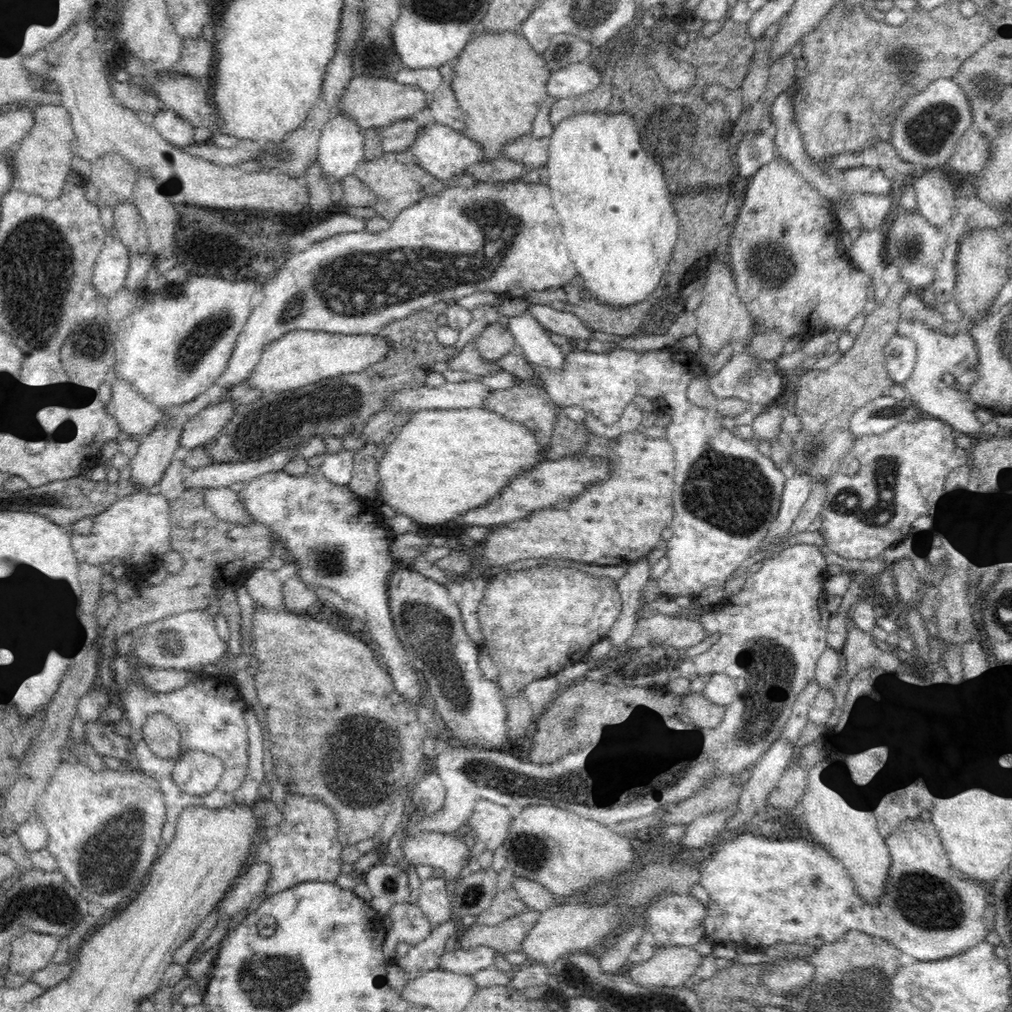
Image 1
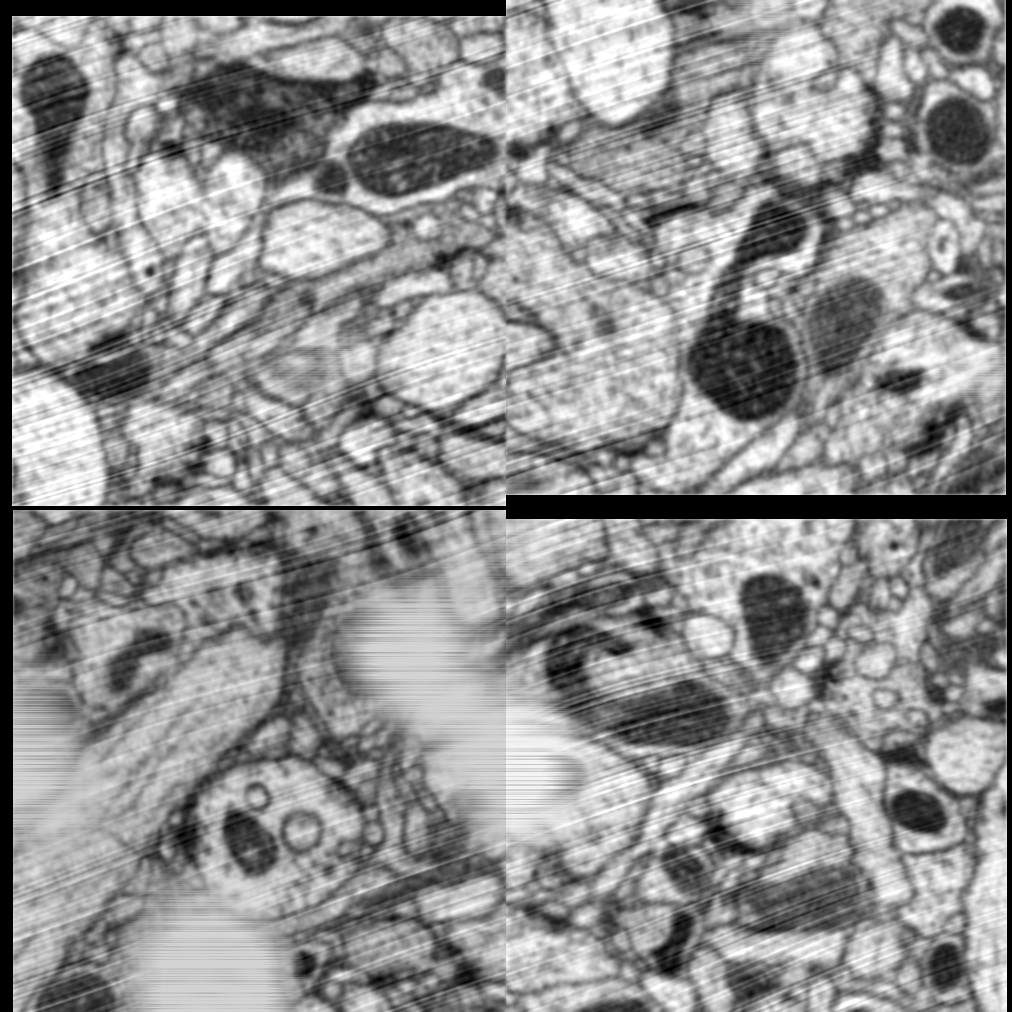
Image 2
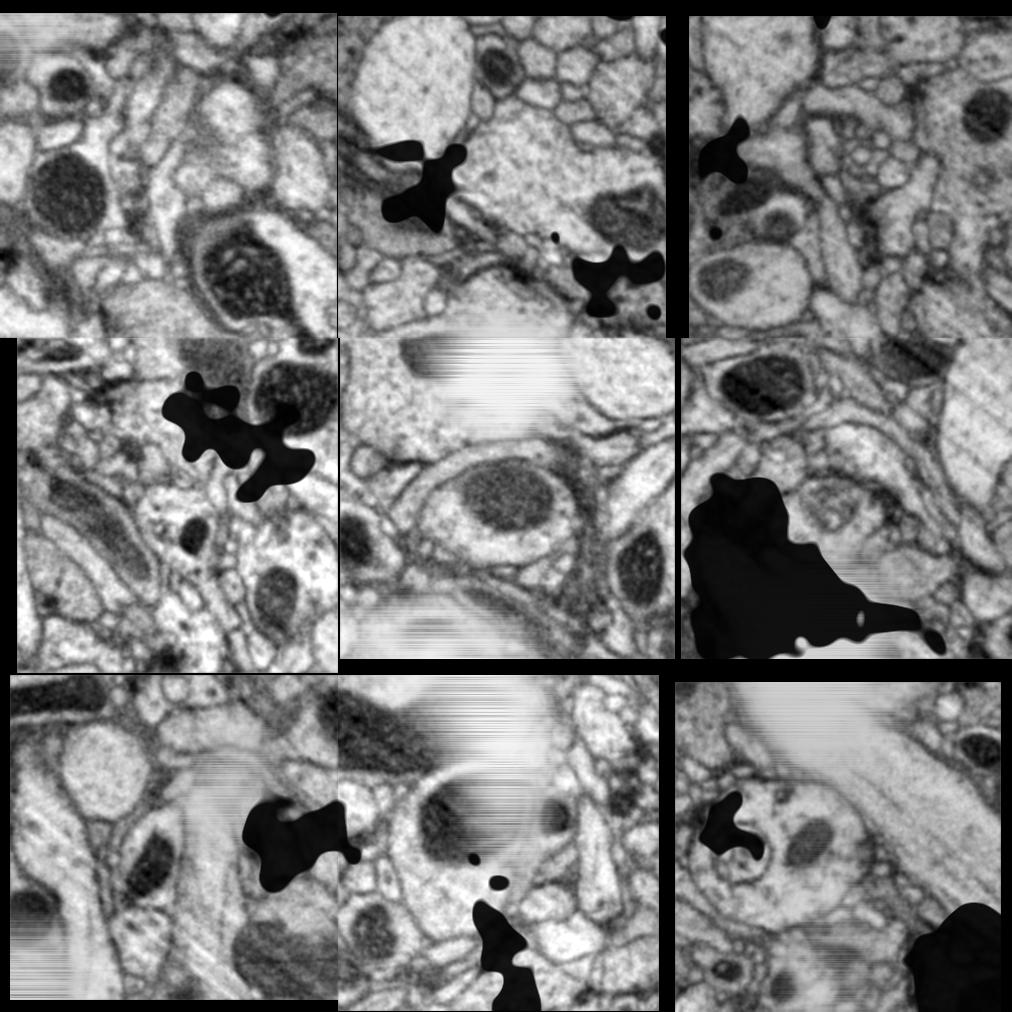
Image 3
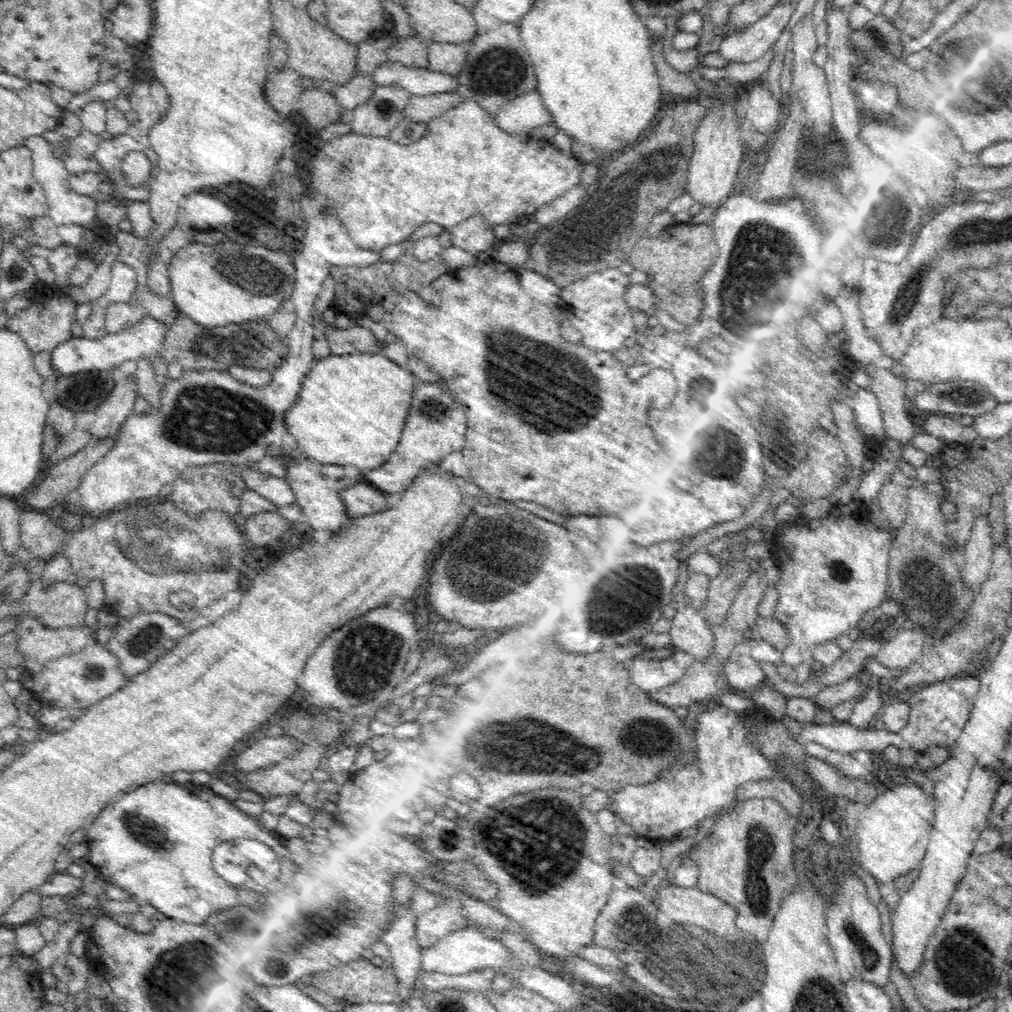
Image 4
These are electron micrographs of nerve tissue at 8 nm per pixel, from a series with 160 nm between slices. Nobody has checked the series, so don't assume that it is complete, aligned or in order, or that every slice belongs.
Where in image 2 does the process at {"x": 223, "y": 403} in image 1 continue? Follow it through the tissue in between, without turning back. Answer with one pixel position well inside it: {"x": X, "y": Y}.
{"x": 208, "y": 307}

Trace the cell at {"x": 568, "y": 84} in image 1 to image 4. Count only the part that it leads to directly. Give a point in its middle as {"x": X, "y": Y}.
{"x": 504, "y": 3}

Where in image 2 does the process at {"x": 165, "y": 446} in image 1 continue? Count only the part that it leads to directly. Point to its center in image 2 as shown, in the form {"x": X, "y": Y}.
{"x": 186, "y": 288}

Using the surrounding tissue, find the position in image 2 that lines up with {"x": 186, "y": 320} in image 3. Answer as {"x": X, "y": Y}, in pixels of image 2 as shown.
{"x": 853, "y": 252}

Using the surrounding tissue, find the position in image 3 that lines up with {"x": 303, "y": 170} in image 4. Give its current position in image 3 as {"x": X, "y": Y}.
{"x": 653, "y": 177}

